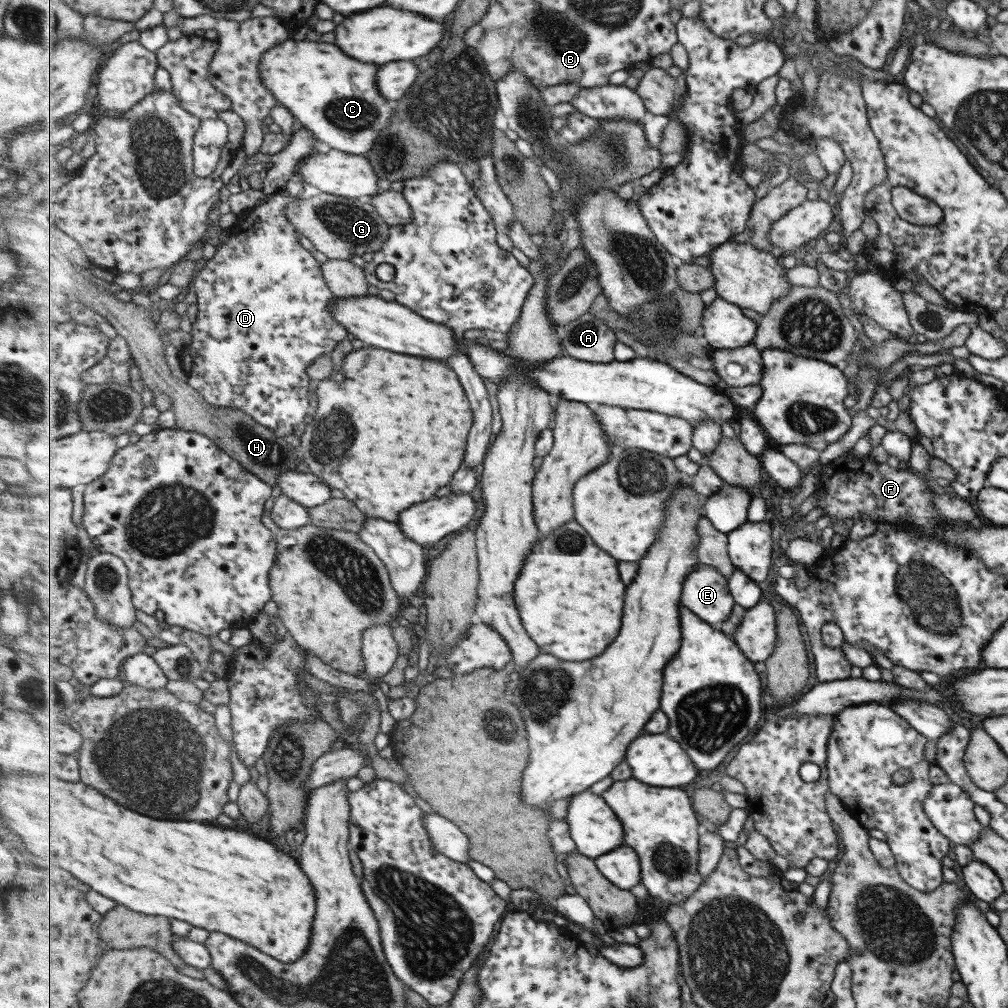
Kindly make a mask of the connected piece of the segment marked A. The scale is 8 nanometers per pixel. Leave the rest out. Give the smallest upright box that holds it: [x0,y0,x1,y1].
[561,313,617,363]

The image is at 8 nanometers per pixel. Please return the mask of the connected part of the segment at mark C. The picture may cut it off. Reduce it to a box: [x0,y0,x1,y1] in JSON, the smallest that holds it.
[260,38,397,156]

